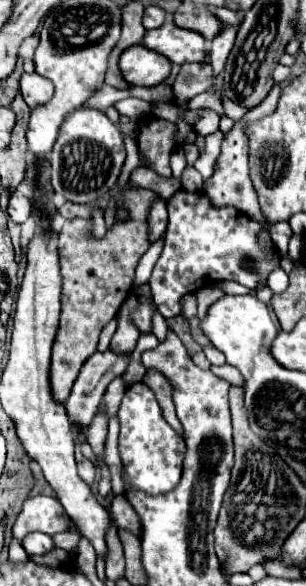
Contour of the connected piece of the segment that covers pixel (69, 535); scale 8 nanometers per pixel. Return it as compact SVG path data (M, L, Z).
M65 531L65 533L59 533L59 535L53 535L53 539L55 539L57 547L61 547L65 551L71 551L71 549L77 547L81 535L77 531Z

